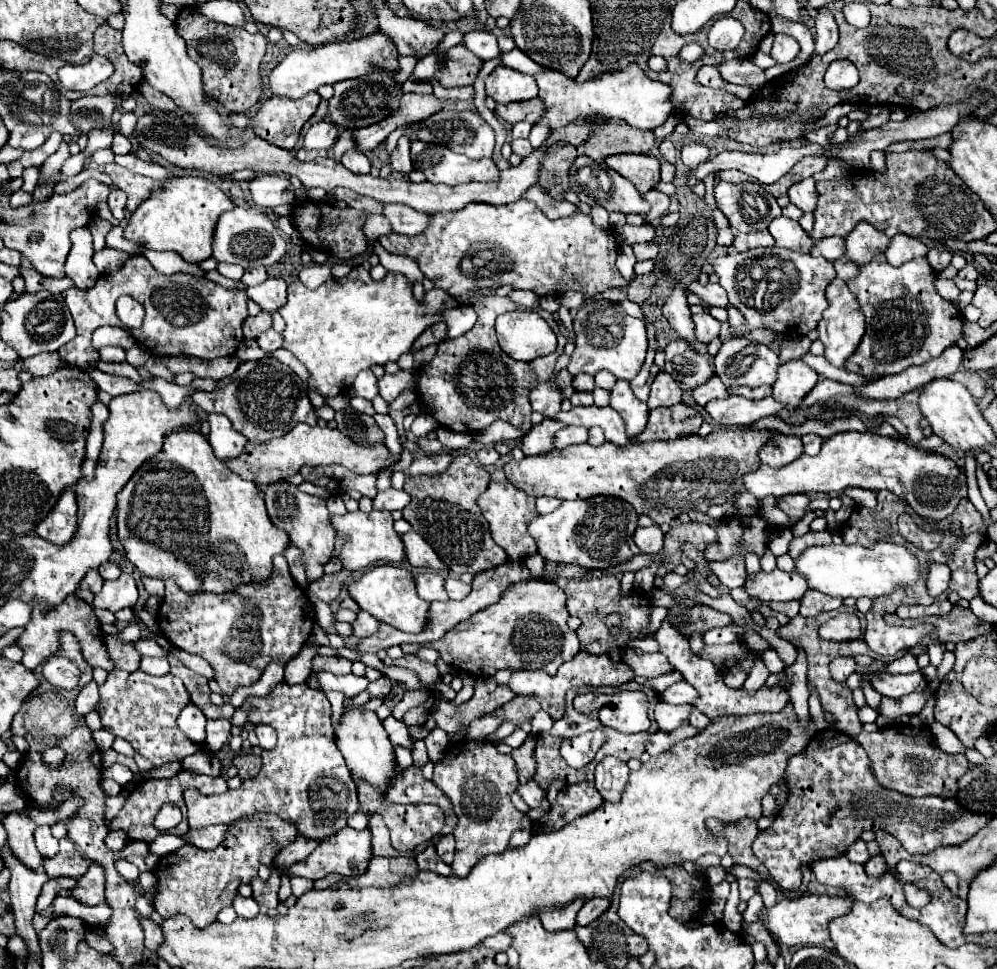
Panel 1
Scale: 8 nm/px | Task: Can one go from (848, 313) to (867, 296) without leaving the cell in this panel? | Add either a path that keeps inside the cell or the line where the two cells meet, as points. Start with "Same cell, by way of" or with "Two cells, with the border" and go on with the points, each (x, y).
Two cells, with the border (855, 352), (865, 333), (865, 317), (859, 310), (858, 300), (848, 289), (846, 282)

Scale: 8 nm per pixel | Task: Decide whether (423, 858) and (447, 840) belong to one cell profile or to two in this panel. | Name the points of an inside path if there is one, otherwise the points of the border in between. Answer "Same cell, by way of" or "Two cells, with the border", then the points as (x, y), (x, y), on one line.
Two cells, with the border (434, 843), (436, 851), (440, 856), (440, 859), (442, 859), (444, 863), (451, 865)

